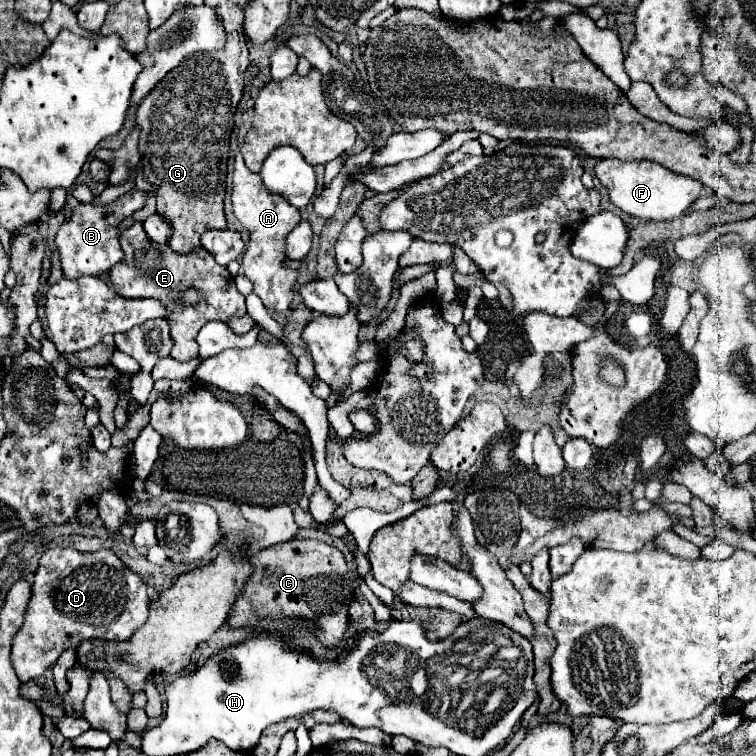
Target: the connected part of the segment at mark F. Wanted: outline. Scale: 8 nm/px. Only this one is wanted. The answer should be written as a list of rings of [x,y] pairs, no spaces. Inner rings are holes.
[[[599,159],[595,165],[595,177],[609,191],[611,201],[627,215],[649,219],[649,221],[671,221],[679,219],[699,199],[703,183],[685,175],[677,175],[655,161],[621,161],[621,159]]]

